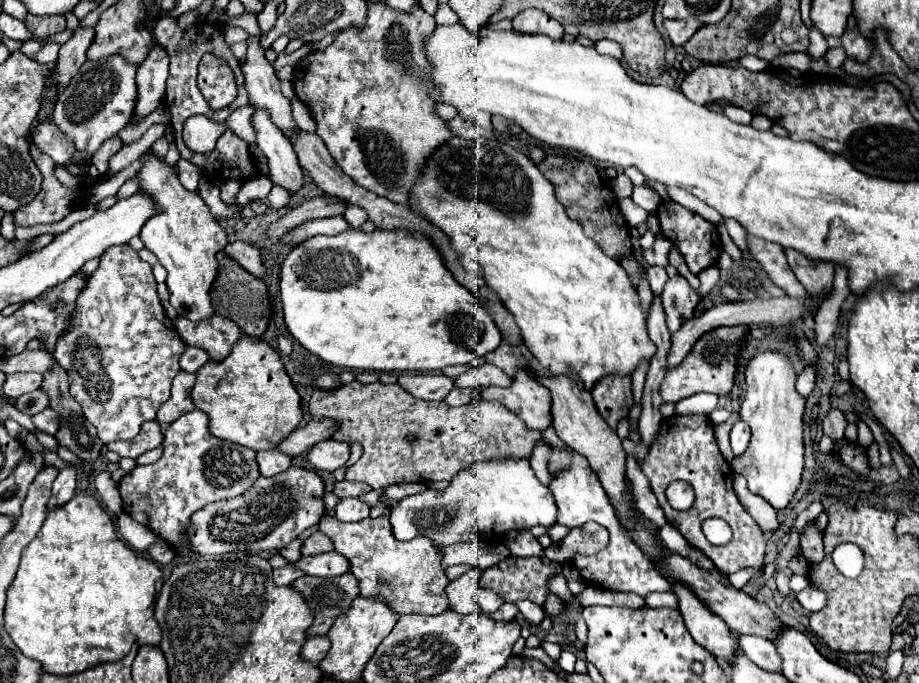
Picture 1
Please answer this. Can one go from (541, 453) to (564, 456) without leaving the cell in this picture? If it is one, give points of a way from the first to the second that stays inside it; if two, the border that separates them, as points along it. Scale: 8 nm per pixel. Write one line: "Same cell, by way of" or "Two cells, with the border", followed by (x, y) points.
Two cells, with the border (551, 447), (551, 455), (549, 456), (549, 461), (547, 462), (547, 470), (549, 470), (549, 472), (552, 475)

